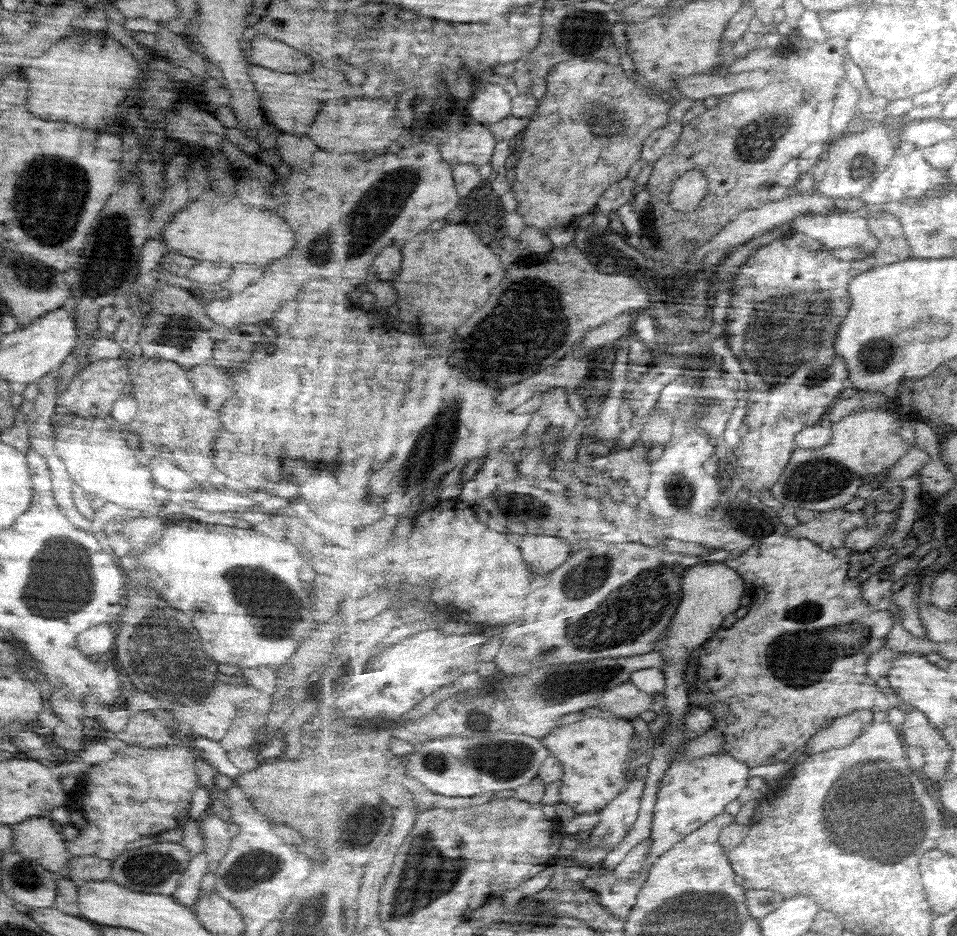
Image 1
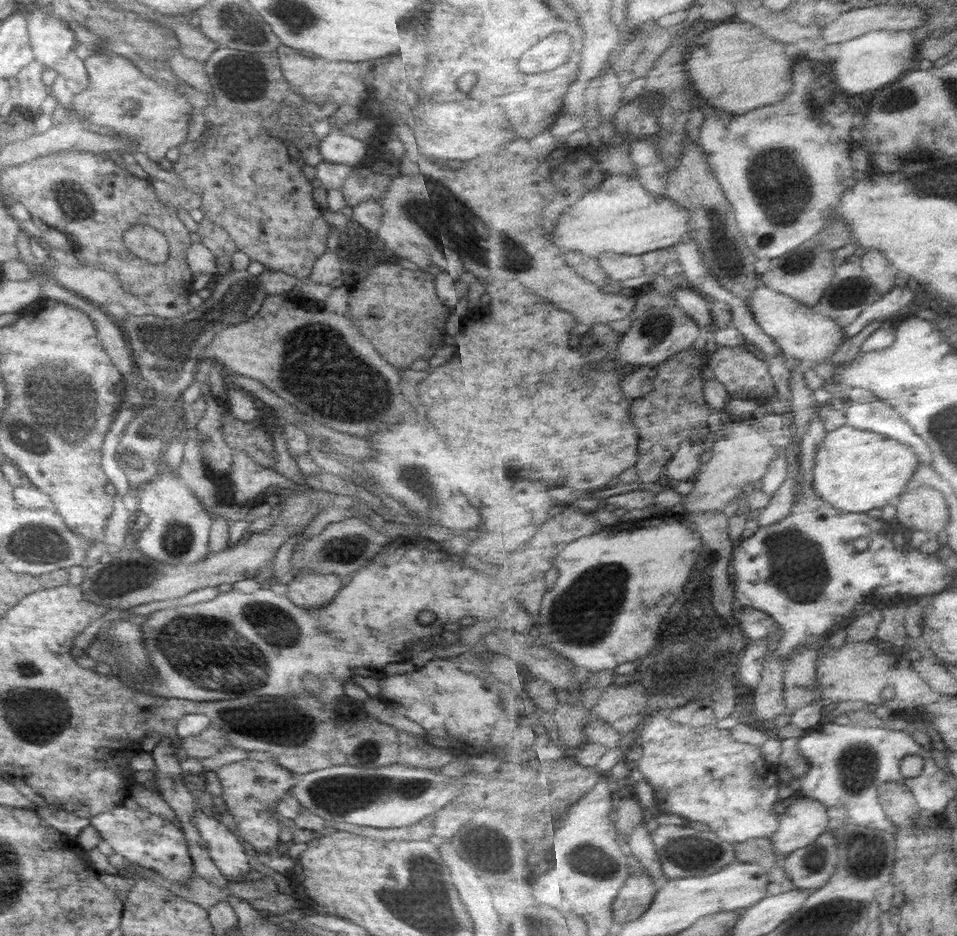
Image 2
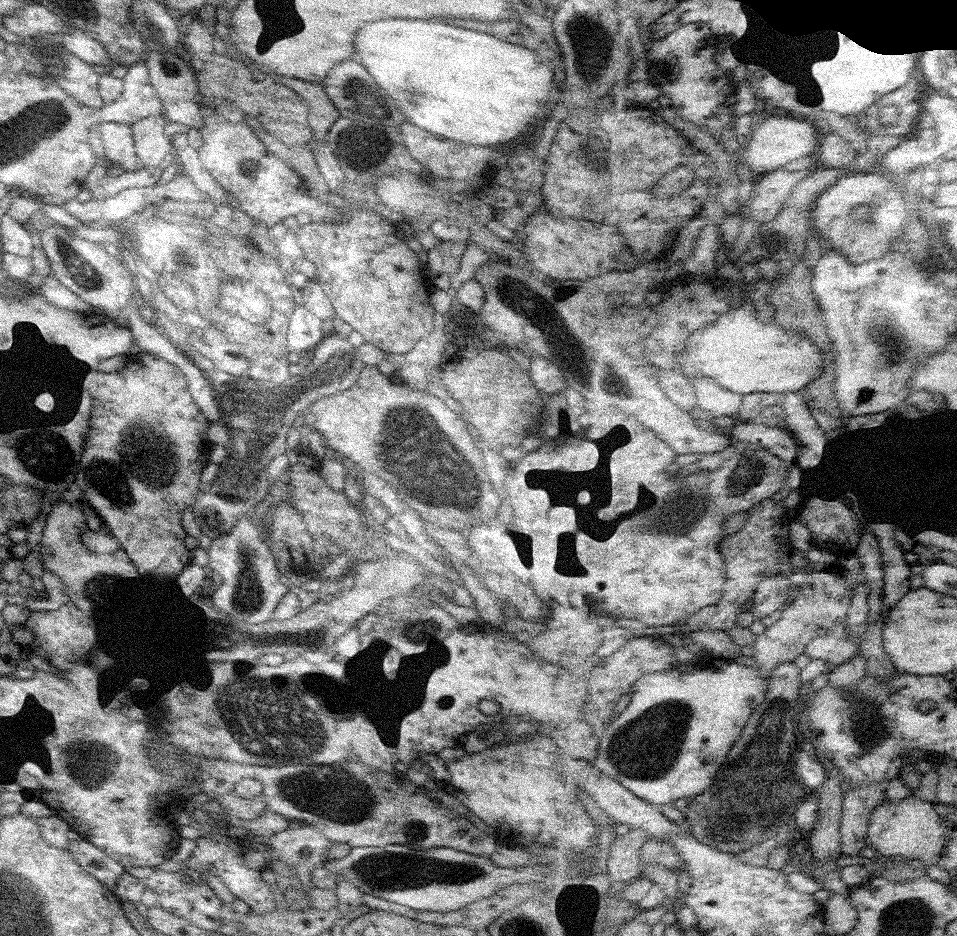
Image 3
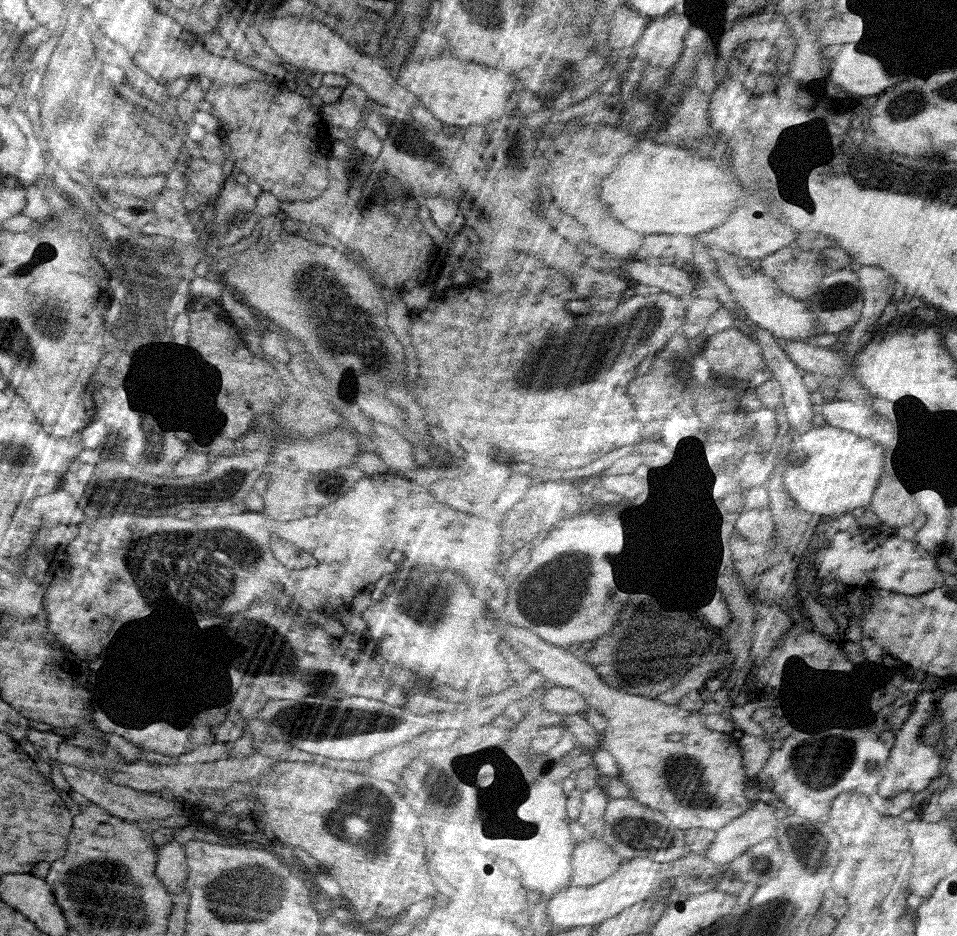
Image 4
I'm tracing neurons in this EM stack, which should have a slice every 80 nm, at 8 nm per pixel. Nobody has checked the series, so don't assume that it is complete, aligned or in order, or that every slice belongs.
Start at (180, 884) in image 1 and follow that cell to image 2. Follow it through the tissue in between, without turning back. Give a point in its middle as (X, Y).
(641, 844)

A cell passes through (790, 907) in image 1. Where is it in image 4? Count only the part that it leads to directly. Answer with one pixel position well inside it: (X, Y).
(26, 894)

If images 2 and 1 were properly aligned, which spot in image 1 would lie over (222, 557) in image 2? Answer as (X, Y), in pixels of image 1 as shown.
(635, 506)

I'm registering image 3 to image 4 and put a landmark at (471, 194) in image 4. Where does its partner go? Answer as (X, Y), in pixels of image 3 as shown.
(572, 347)

